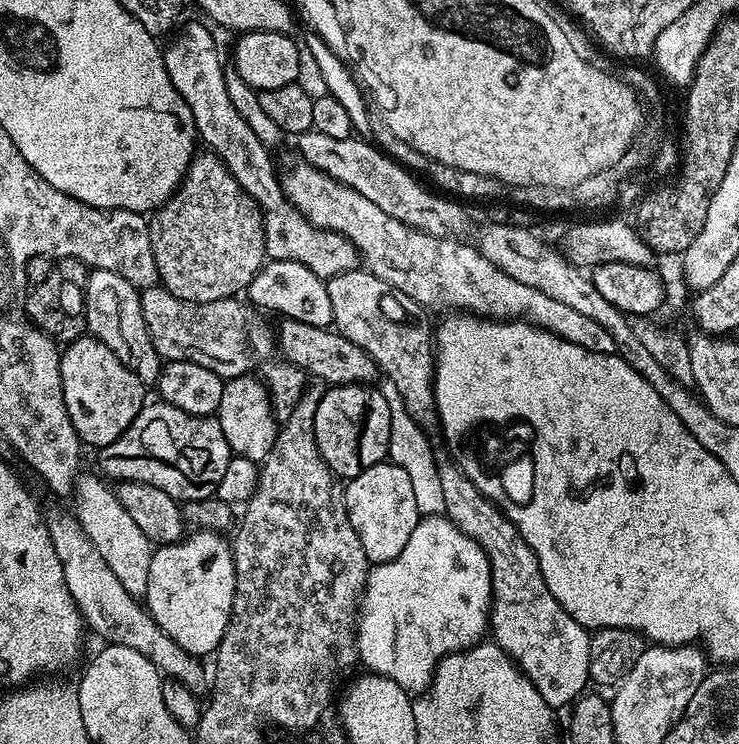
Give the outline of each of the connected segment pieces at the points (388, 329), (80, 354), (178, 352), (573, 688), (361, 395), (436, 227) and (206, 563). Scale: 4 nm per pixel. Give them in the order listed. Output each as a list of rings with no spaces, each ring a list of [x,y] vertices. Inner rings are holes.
[[[357,270],[355,272],[340,272],[337,276],[332,276],[326,281],[330,290],[330,306],[334,306],[334,318],[332,319],[335,331],[341,332],[354,346],[362,346],[370,358],[374,358],[377,369],[381,373],[388,375],[391,387],[398,394],[402,394],[402,402],[406,402],[406,410],[410,418],[419,424],[421,428],[431,429],[431,424],[435,425],[438,420],[436,412],[436,353],[434,351],[434,336],[420,324],[405,322],[402,320],[391,320],[386,318],[382,312],[382,298],[386,294],[386,286],[376,277],[373,272],[367,270]]]
[[[91,334],[79,336],[61,351],[60,373],[62,374],[62,394],[66,402],[66,410],[70,414],[70,422],[81,442],[85,445],[93,444],[93,449],[104,448],[119,438],[145,406],[146,386],[122,363],[118,354],[110,350],[110,346],[106,346]]]
[[[162,286],[145,288],[140,292],[142,302],[142,318],[146,318],[146,330],[150,330],[150,342],[154,342],[154,350],[161,361],[189,360],[198,362],[198,366],[206,366],[206,370],[214,370],[214,374],[224,377],[225,381],[236,376],[247,376],[259,369],[265,360],[273,359],[278,348],[278,336],[263,320],[261,313],[253,305],[240,298],[219,300],[218,302],[190,302],[170,294]]]
[[[446,462],[440,464],[440,477],[442,478],[442,498],[444,499],[444,512],[449,520],[453,520],[461,530],[482,546],[482,550],[488,556],[490,562],[490,574],[492,575],[492,610],[490,613],[490,636],[499,644],[534,682],[534,690],[538,694],[547,697],[548,689],[548,660],[552,663],[552,696],[550,703],[553,709],[571,705],[576,697],[581,695],[589,687],[590,677],[594,672],[594,658],[590,654],[590,642],[592,641],[589,629],[583,628],[577,620],[570,618],[566,610],[550,594],[550,586],[546,586],[546,578],[542,578],[542,566],[538,566],[538,558],[534,550],[522,538],[522,534],[516,529],[515,524],[507,515],[503,516],[495,507],[493,501],[488,500],[474,486],[474,482],[467,474],[460,471],[455,463]]]
[[[337,384],[329,387],[322,402],[318,402],[318,414],[314,414],[314,438],[326,466],[330,466],[338,478],[357,476],[362,474],[362,470],[381,463],[388,455],[390,442],[390,406],[384,392],[367,384]]]
[[[315,130],[304,132],[298,136],[299,155],[310,166],[322,170],[339,184],[358,190],[362,198],[370,198],[370,202],[374,202],[374,206],[379,206],[381,210],[386,210],[390,218],[398,218],[398,222],[414,230],[449,238],[467,237],[464,235],[468,232],[468,216],[464,213],[463,203],[447,195],[437,194],[435,191],[427,192],[423,188],[425,185],[409,169],[377,147],[375,143],[367,139],[366,141],[356,139],[352,136],[329,138],[327,134]]]
[[[192,530],[174,543],[161,544],[153,551],[150,582],[146,582],[143,601],[154,622],[182,650],[205,658],[215,653],[226,634],[235,589],[236,567],[229,537],[218,532]]]

